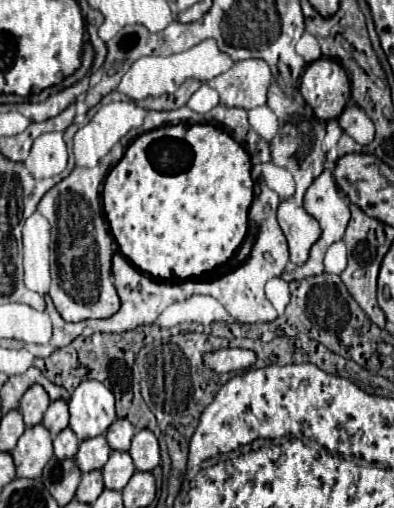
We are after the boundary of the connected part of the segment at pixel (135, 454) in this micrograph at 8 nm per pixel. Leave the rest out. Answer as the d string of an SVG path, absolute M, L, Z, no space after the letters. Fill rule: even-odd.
M140 430L134 434L128 454L132 456L138 472L150 472L160 464L158 440L150 430Z

